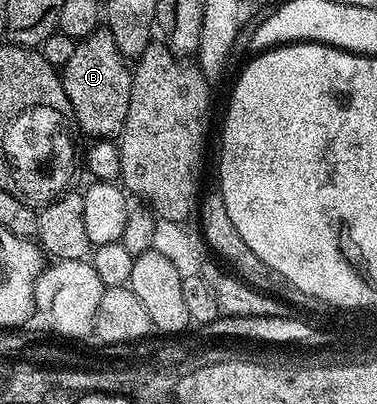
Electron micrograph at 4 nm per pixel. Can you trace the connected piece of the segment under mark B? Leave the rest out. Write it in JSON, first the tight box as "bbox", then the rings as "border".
{"bbox":[61,25,132,141],"border":[[[106,25],[95,27],[93,33],[76,42],[73,57],[61,68],[61,78],[65,97],[69,97],[73,123],[78,130],[80,127],[95,141],[111,141],[123,132],[125,117],[129,113],[131,72],[132,68],[120,55],[113,33]]]}

